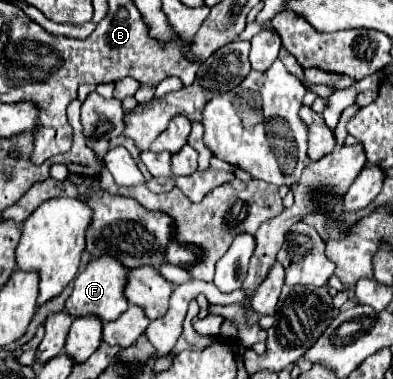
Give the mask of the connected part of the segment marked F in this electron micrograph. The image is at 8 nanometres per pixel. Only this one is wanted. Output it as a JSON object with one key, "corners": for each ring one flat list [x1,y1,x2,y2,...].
{"corners":[[112,256,94,258,86,266,86,270,80,272,78,278,74,280,74,290,64,304,64,312,68,312,74,318,94,314,102,322,112,322,128,308,128,302,124,298,124,286,126,286,126,268,118,260,114,260]]}

